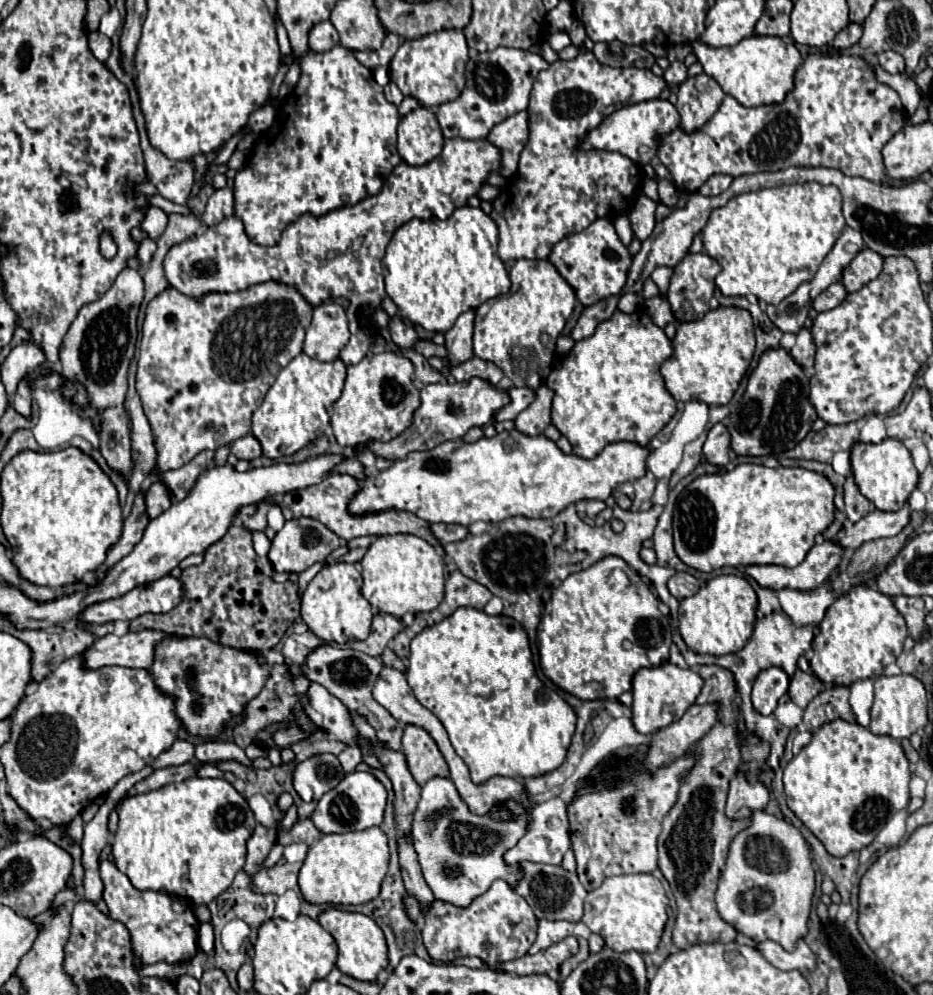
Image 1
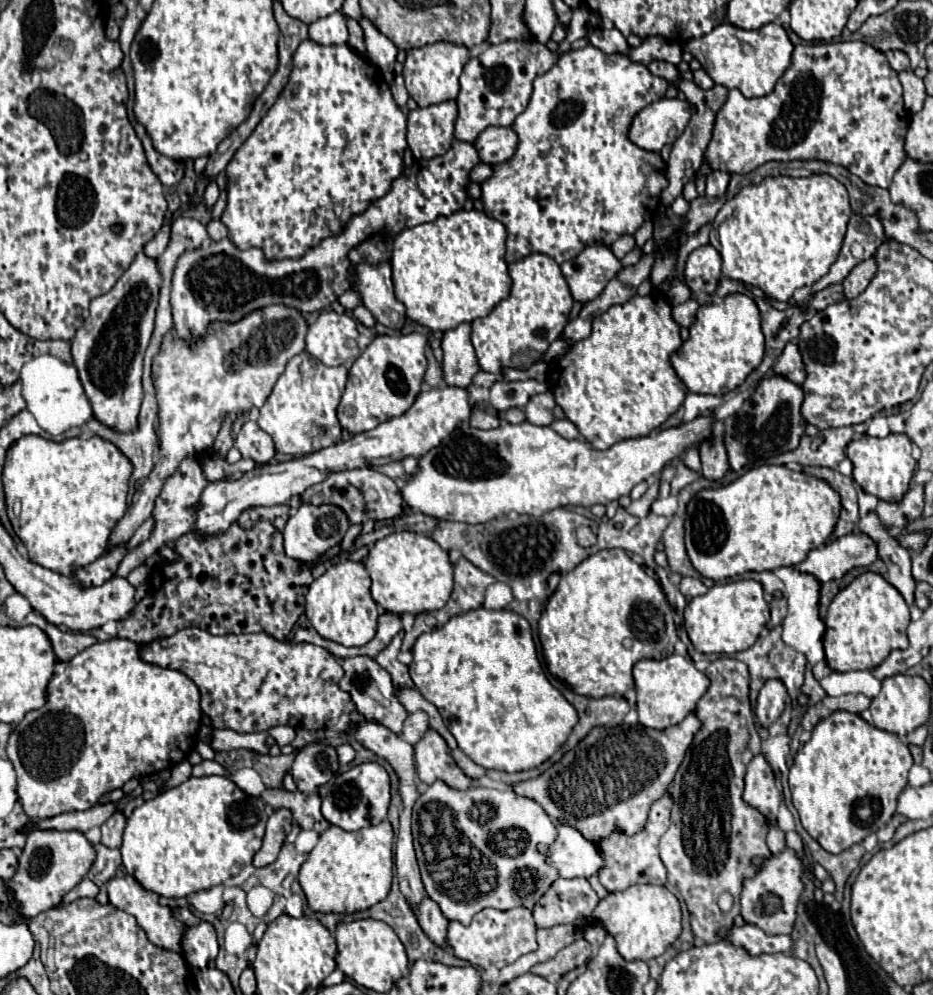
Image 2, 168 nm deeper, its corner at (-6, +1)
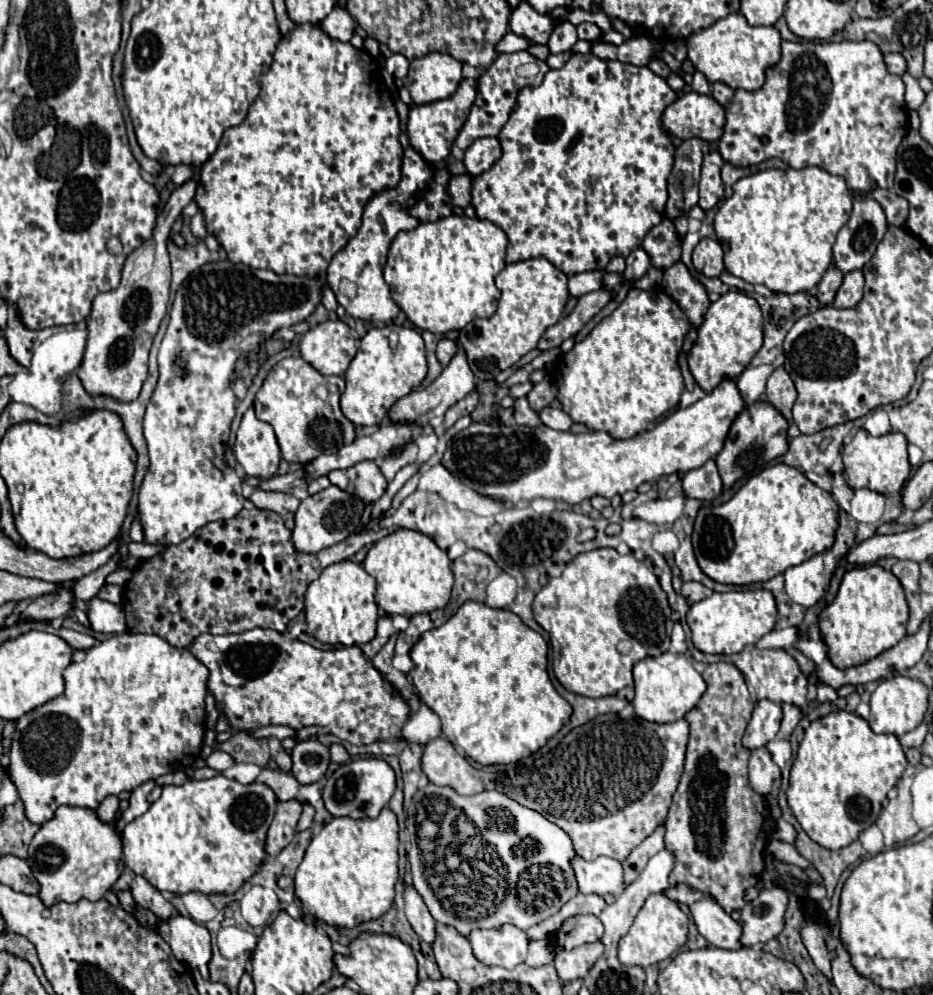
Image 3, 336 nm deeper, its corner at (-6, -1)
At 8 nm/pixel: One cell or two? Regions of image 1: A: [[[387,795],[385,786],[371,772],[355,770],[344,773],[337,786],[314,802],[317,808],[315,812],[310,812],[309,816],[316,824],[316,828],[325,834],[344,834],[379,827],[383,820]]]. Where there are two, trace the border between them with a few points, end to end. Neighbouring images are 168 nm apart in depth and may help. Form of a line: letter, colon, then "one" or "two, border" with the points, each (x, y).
A: one

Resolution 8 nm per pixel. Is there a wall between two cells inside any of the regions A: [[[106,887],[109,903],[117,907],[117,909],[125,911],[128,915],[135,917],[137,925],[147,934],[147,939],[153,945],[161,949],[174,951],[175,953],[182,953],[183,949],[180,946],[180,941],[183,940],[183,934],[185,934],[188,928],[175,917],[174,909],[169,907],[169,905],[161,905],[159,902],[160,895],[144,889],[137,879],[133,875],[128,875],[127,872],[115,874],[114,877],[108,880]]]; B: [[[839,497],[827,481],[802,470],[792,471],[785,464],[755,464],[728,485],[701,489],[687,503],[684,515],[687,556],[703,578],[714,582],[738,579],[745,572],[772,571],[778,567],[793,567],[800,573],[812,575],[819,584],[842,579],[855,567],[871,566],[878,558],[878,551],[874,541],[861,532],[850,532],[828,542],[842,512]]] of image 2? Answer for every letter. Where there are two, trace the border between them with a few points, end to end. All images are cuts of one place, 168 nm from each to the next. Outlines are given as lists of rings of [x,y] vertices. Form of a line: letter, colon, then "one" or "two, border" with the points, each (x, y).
A: one
B: two, border (827, 542), (820, 547), (813, 548), (793, 567)

